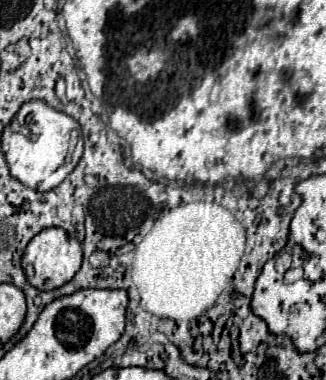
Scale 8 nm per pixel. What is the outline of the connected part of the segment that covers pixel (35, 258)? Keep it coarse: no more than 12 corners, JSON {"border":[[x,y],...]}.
{"border":[[42,229],[22,253],[28,283],[50,291],[82,263],[80,243]]}

